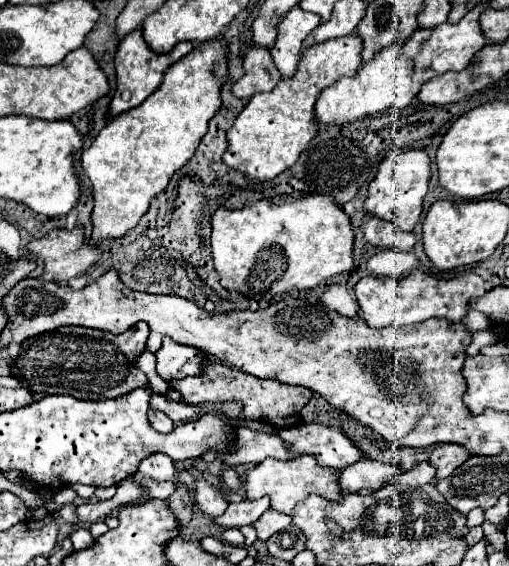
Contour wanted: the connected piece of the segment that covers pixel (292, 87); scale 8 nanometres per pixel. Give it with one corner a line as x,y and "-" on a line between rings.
356,35
308,47
302,53
300,67
294,77
282,79
268,93
256,93
236,117
234,127
230,127
226,135
228,149
222,155
226,167
242,173
252,181
270,181
292,167
310,139
318,133
314,121
314,103
318,95
338,79
356,75
358,67
362,65
360,51
362,41
360,37
356,39

